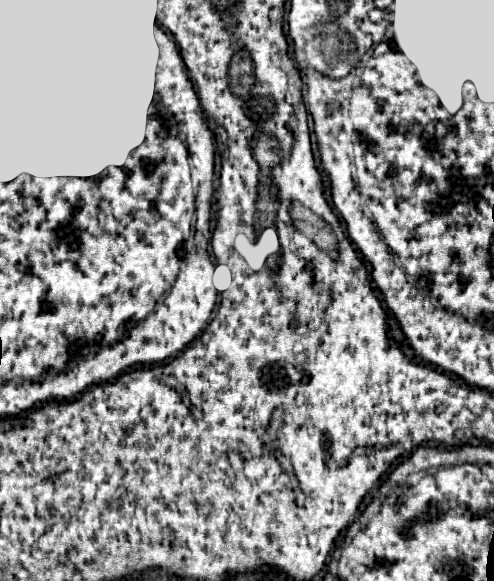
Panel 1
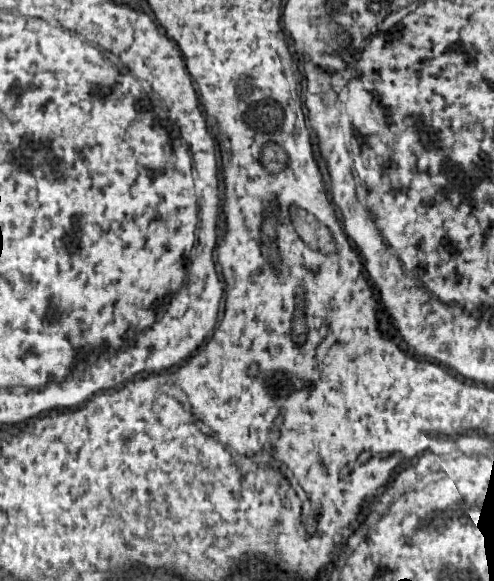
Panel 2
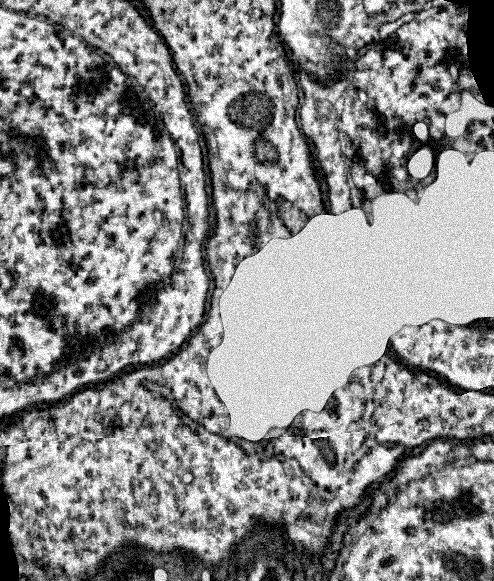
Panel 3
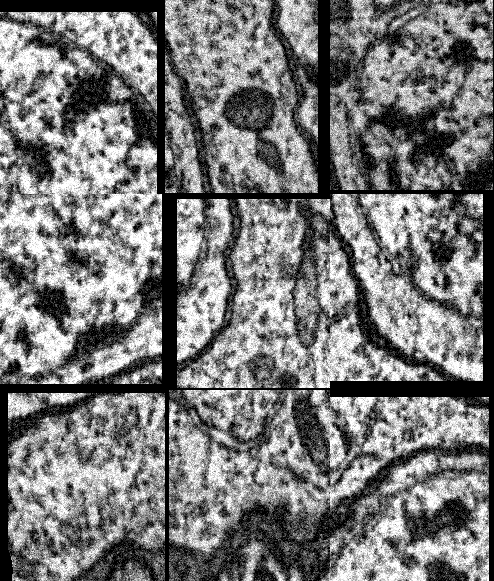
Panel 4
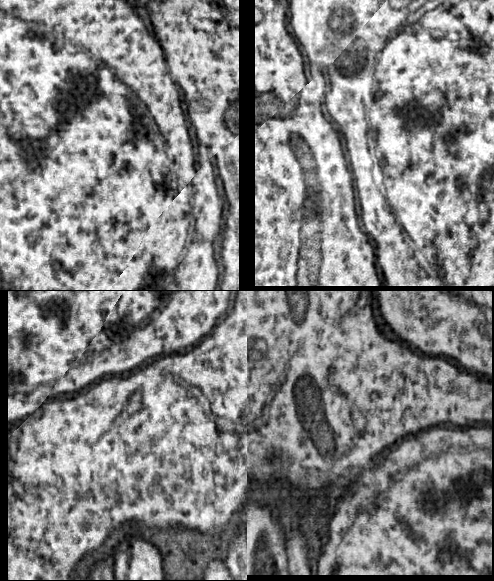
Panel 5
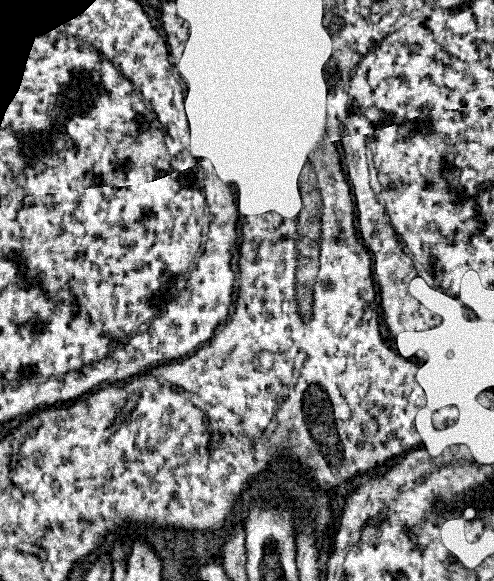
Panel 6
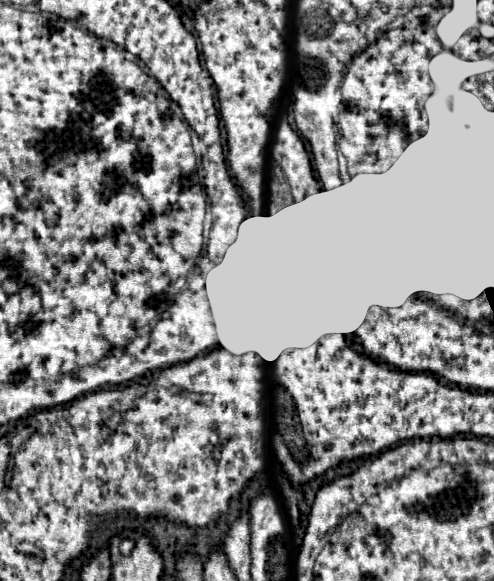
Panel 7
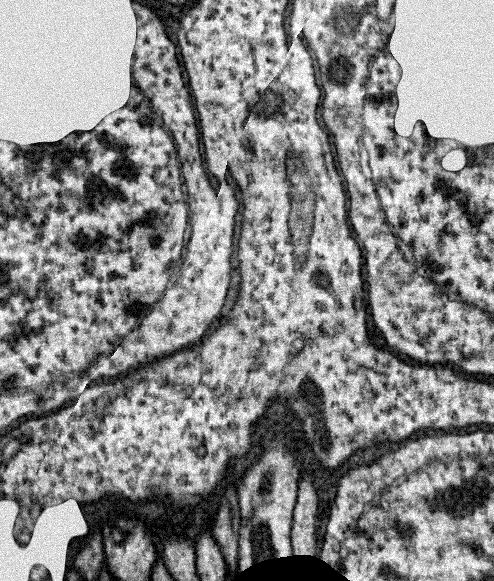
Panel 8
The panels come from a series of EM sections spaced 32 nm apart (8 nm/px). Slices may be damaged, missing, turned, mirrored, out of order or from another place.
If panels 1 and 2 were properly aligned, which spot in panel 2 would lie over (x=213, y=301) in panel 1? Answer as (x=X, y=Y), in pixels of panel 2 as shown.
(x=217, y=309)

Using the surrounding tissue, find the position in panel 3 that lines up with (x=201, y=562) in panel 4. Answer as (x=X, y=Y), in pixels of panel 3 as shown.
(x=207, y=558)

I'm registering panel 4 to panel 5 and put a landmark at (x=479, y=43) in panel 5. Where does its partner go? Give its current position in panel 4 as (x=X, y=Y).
(x=463, y=51)

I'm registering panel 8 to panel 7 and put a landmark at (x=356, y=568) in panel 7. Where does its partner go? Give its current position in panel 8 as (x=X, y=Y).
(x=378, y=561)

